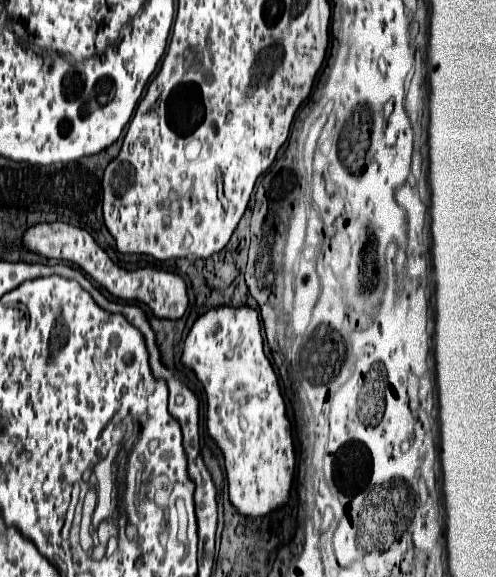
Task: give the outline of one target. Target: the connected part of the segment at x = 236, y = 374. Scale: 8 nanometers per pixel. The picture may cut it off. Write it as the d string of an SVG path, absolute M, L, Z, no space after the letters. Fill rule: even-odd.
M222 306L206 312L194 322L182 360L196 372L206 390L208 434L224 452L230 502L240 514L252 518L286 504L296 454L278 378L262 350L258 312L246 306Z

